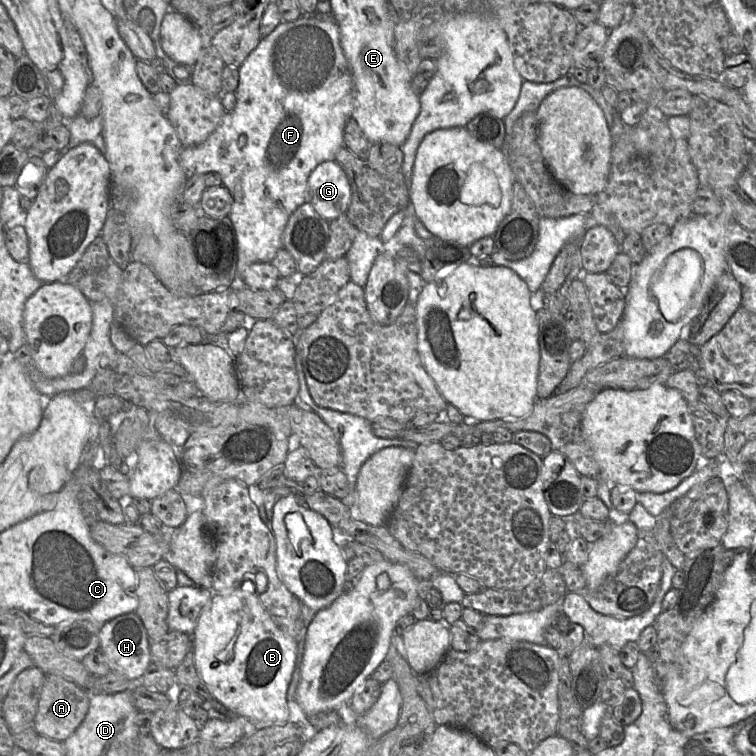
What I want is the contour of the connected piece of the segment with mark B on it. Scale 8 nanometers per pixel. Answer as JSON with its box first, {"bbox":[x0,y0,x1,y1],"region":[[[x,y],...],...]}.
{"bbox":[192,574,298,728],"region":[[[251,574],[232,593],[215,593],[199,615],[192,642],[196,667],[212,694],[230,711],[247,718],[256,728],[288,720],[287,689],[295,667],[298,642],[285,633],[263,607]]]}

